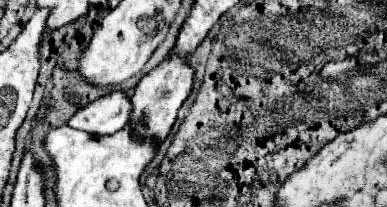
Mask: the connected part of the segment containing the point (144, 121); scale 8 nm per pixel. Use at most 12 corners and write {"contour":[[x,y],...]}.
{"contour":[[166,57],[134,89],[136,135],[164,141],[192,91],[188,61]]}

